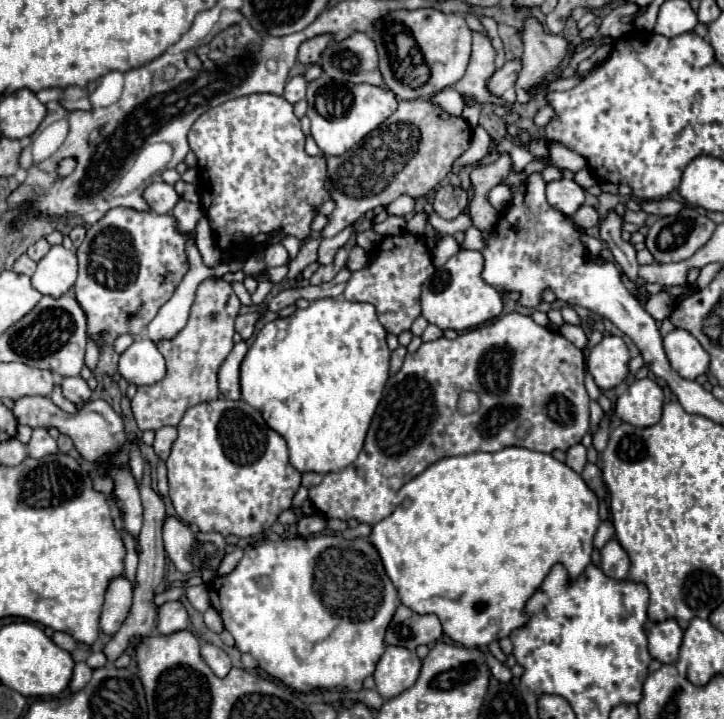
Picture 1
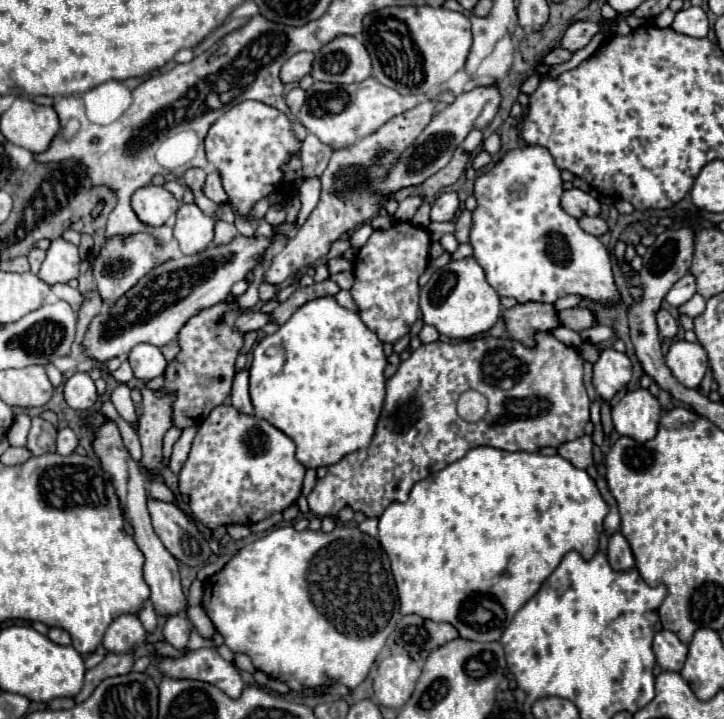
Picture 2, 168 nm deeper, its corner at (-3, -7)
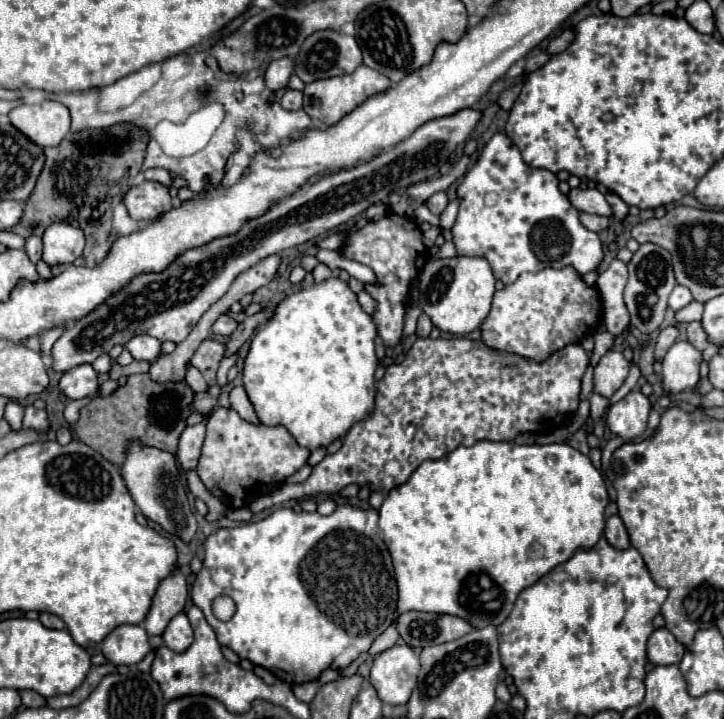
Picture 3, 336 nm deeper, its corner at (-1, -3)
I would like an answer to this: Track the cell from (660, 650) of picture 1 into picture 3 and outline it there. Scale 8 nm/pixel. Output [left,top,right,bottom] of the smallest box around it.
[648,628,684,664]

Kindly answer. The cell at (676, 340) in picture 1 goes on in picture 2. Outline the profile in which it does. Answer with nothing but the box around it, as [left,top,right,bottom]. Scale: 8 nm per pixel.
[666,340,708,388]

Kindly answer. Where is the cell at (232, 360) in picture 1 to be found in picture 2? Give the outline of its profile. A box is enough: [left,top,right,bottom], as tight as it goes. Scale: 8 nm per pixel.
[232,370,254,414]

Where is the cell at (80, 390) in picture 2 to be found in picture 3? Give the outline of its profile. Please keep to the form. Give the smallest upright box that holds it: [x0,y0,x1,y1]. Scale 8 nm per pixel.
[60,364,98,400]

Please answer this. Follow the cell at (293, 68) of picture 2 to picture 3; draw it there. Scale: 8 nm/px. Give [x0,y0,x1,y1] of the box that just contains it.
[266,58,294,90]

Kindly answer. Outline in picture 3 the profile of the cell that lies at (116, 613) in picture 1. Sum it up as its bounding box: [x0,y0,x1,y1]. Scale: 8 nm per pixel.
[102,624,150,664]

